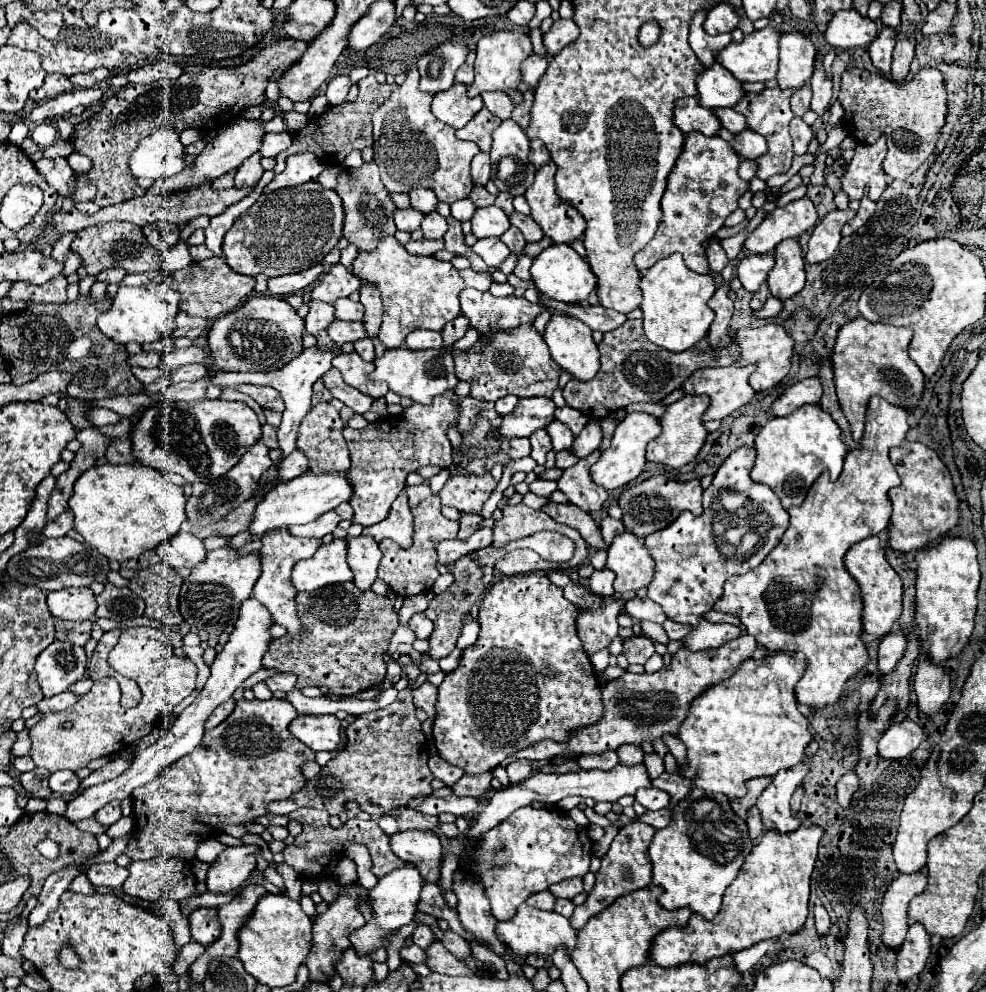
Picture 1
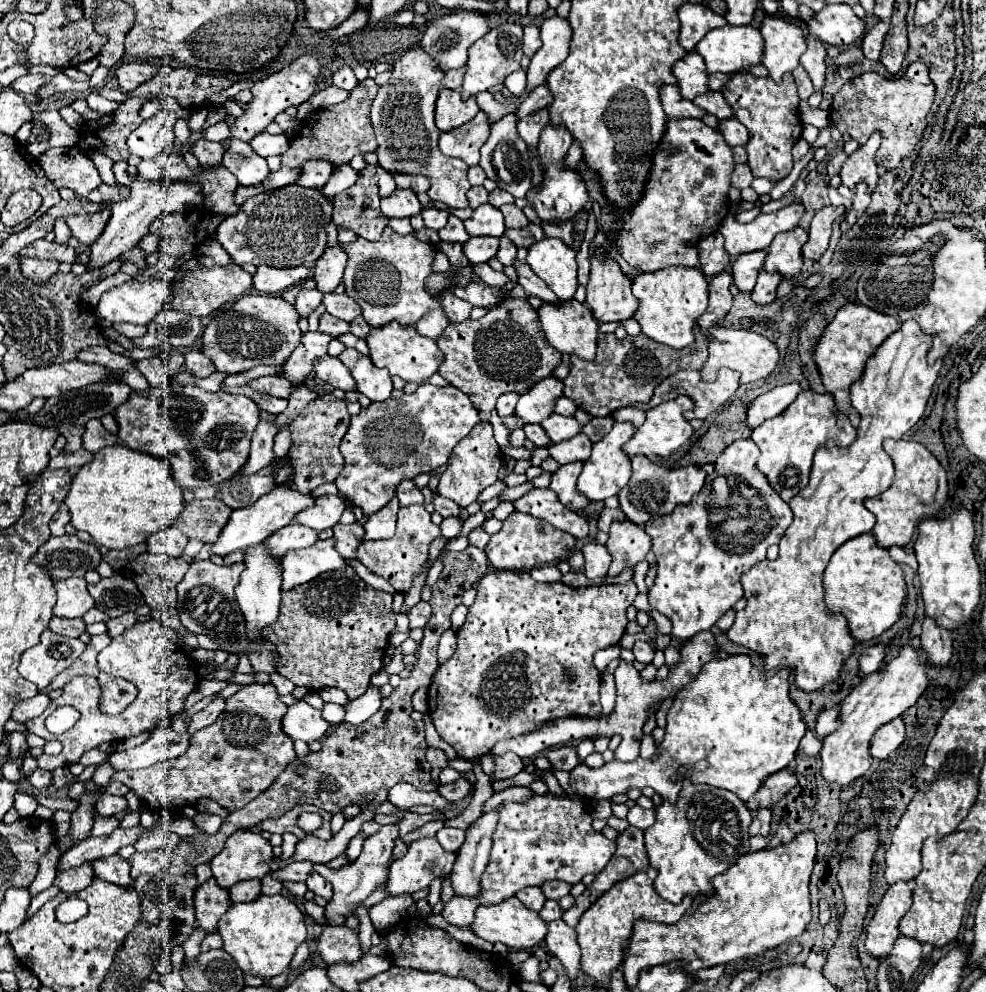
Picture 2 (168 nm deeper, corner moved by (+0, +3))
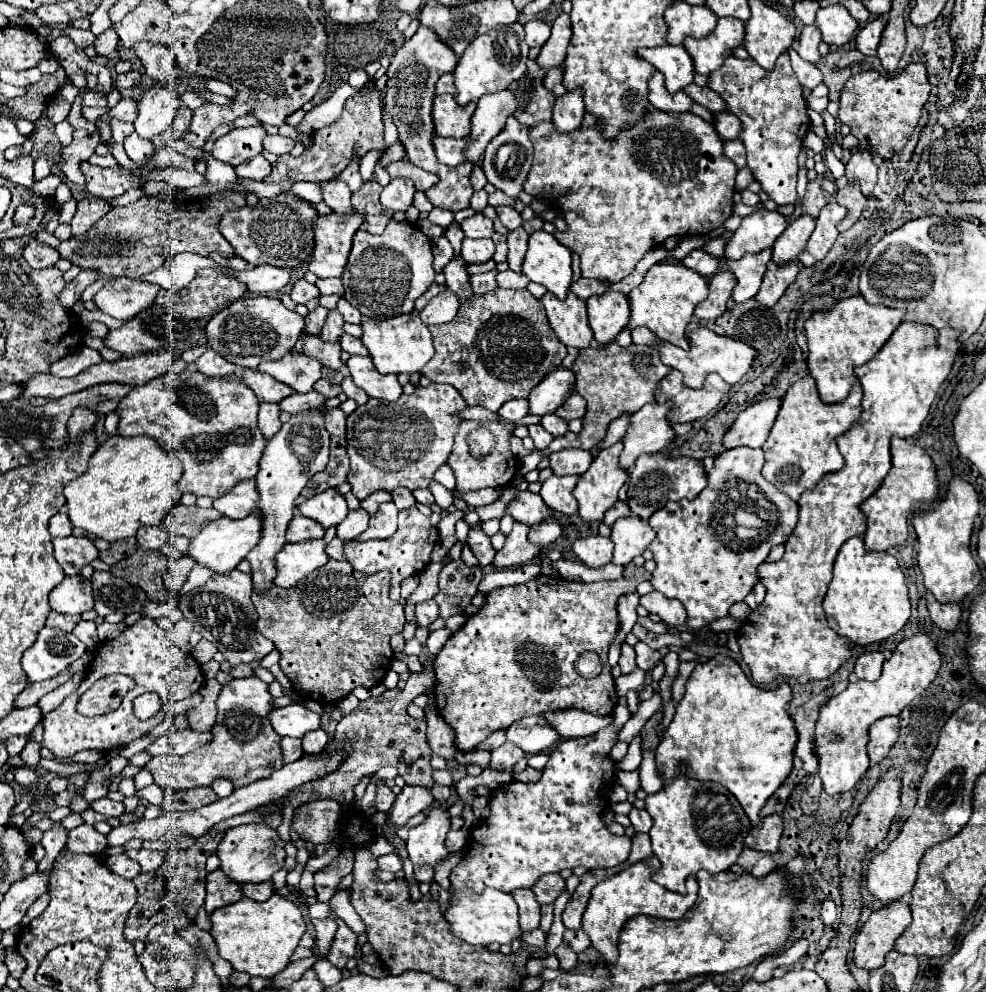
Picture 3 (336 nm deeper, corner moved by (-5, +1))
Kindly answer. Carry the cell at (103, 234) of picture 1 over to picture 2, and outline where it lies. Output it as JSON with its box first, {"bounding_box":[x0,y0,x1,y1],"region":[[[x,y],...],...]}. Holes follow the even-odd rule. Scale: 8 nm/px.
{"bounding_box":[66,210,110,246],"region":[[[102,210],[96,214],[88,214],[88,216],[66,218],[66,222],[72,230],[72,236],[78,238],[86,246],[92,246],[100,238],[102,228],[106,228],[108,220],[110,220],[110,210]]]}

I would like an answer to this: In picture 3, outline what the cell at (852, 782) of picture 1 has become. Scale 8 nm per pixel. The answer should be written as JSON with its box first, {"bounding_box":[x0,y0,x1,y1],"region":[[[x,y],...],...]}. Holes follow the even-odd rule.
{"bounding_box":[815,634,941,796],"region":[[[915,634],[897,644],[893,656],[885,660],[883,674],[877,682],[851,682],[845,692],[831,698],[821,708],[815,722],[815,756],[819,760],[819,778],[823,782],[823,790],[829,796],[849,792],[857,786],[869,768],[869,726],[883,716],[897,716],[905,706],[909,706],[909,702],[935,680],[939,666],[941,656],[933,638],[927,634]]]}

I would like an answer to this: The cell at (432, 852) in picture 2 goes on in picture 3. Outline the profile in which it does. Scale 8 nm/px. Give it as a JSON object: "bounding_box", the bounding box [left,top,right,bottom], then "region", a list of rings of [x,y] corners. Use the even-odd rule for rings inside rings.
{"bounding_box":[407,806,451,868],"region":[[[435,806],[427,814],[425,822],[415,828],[409,828],[407,850],[415,866],[429,864],[435,868],[437,862],[447,858],[449,850],[445,848],[445,836],[451,828],[451,816],[445,806]]]}

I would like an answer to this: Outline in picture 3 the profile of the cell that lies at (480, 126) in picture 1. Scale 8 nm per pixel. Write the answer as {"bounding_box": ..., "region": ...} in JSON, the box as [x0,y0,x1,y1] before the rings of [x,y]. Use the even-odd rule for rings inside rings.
{"bounding_box":[433,136,467,166],"region":[[[433,136],[433,148],[435,148],[435,156],[441,164],[447,166],[457,166],[461,164],[463,158],[463,146],[467,144],[467,138],[441,138],[441,136]]]}

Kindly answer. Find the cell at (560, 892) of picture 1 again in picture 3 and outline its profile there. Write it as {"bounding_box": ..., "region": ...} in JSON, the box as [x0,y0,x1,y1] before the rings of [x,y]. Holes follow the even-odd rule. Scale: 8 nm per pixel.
{"bounding_box":[531,874,565,904],"region":[[[545,874],[531,886],[535,900],[539,904],[553,904],[563,888],[565,888],[565,880],[559,874]]]}

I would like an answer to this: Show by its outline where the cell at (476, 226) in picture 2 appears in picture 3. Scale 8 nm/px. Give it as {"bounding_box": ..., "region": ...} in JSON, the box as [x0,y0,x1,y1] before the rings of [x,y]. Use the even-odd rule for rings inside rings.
{"bounding_box":[461,212,493,238],"region":[[[481,212],[461,222],[461,230],[467,238],[491,238],[493,236],[493,220],[485,218]]]}

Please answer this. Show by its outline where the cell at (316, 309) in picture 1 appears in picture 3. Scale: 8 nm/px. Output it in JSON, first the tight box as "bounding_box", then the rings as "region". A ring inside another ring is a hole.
{"bounding_box":[289,280,319,304],"region":[[[297,280],[293,286],[291,286],[291,292],[289,292],[291,300],[297,302],[297,304],[307,304],[311,298],[319,296],[319,288],[315,284],[309,284],[305,280]]]}

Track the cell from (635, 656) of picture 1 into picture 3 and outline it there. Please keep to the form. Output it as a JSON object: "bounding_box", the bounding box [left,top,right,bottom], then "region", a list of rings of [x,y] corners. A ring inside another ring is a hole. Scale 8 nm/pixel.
{"bounding_box":[635,642,661,672],"region":[[[637,642],[635,652],[637,652],[637,668],[641,668],[645,672],[653,670],[655,664],[661,662],[661,652],[649,648],[645,642]]]}

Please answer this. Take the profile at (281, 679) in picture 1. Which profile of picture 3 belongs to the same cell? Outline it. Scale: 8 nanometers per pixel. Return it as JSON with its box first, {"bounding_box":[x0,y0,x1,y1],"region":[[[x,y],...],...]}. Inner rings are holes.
{"bounding_box":[179,570,275,662],"region":[[[231,570],[227,576],[213,576],[207,580],[207,584],[193,588],[191,592],[183,594],[179,600],[179,610],[187,620],[193,622],[195,630],[215,644],[215,648],[231,662],[253,662],[265,658],[275,646],[271,646],[271,640],[263,638],[255,630],[255,608],[251,602],[251,590],[253,582],[249,574],[243,574],[239,570]]]}

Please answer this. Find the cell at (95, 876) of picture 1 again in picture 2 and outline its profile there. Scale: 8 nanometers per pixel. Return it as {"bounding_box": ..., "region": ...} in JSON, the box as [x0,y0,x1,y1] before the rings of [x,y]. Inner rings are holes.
{"bounding_box":[92,854,134,888],"region":[[[118,854],[108,856],[106,860],[94,860],[92,868],[98,878],[102,878],[110,884],[116,884],[122,888],[134,886],[134,880],[130,878],[130,864],[124,858],[120,858]]]}

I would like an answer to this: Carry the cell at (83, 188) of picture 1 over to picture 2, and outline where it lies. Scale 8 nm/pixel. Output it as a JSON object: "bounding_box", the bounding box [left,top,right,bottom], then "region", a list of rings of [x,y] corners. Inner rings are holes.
{"bounding_box":[38,146,102,198],"region":[[[76,146],[50,148],[38,158],[38,162],[54,186],[70,188],[82,198],[102,184],[94,162]]]}

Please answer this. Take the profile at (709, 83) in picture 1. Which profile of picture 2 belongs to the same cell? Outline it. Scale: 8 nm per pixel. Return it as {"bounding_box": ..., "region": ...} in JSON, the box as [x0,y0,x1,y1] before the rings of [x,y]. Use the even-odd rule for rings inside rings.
{"bounding_box":[674,52,708,100],"region":[[[688,52],[678,64],[674,64],[674,76],[678,76],[678,86],[682,96],[694,100],[702,94],[708,94],[708,72],[700,54]]]}

